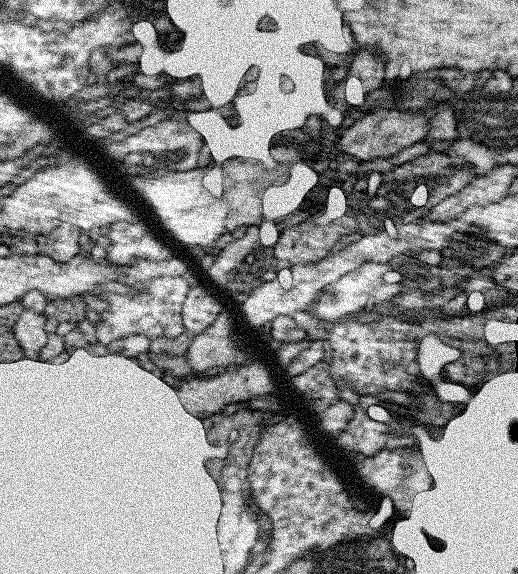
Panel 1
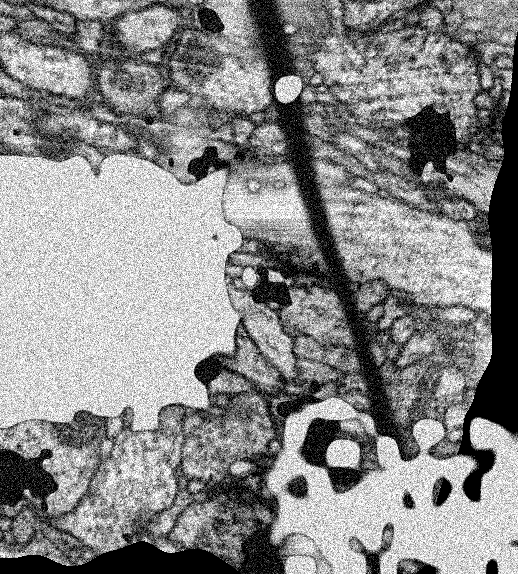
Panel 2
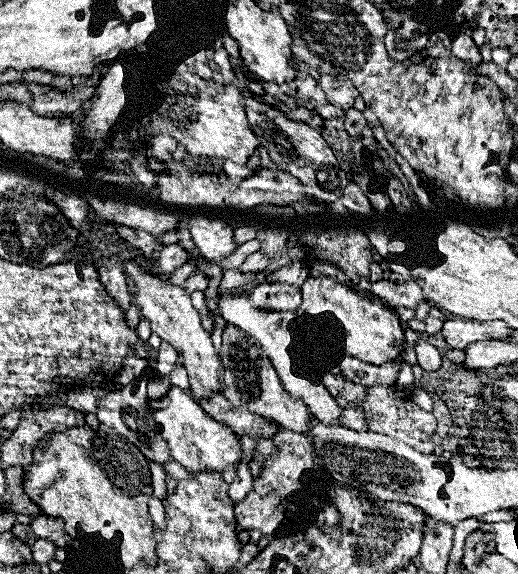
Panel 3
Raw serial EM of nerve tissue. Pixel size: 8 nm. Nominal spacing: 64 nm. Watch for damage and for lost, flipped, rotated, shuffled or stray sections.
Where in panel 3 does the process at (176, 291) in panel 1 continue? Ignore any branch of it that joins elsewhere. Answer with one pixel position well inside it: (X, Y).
(370, 331)

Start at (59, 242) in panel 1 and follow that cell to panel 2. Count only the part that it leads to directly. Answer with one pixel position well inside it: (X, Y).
(368, 295)

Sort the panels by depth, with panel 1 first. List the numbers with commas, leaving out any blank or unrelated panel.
1, 2, 3

